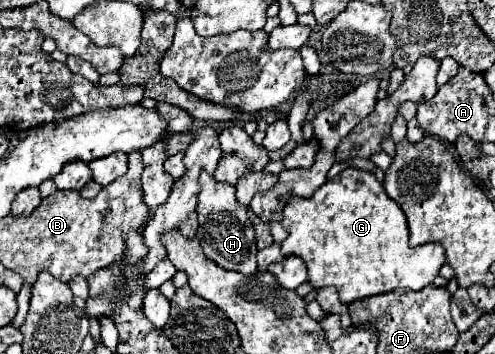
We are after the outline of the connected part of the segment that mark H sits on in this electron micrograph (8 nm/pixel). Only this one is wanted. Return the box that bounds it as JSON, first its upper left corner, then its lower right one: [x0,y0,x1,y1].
[197,170,257,274]

